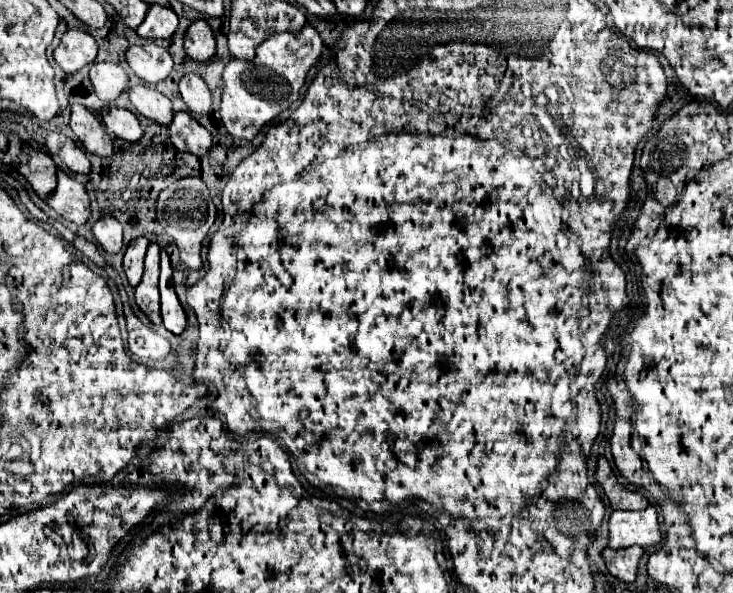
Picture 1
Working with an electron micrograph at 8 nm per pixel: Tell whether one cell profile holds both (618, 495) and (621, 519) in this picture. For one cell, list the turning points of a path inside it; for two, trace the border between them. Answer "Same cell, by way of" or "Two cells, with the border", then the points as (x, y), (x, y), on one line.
Two cells, with the border (614, 511), (639, 511), (644, 510), (645, 508), (647, 508), (647, 506), (650, 505)

